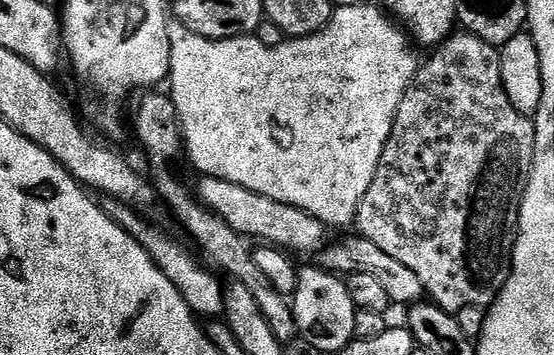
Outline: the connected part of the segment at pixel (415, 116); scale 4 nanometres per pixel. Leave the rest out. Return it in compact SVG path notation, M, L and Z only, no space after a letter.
M452 33L438 49L430 52L431 60L416 70L411 86L403 95L401 105L395 114L393 129L389 133L389 141L381 153L381 161L377 165L373 183L369 185L365 197L359 202L358 234L373 241L373 245L389 253L389 257L401 261L401 265L407 266L417 275L417 281L421 281L426 298L441 310L452 313L460 313L459 311L465 310L466 307L486 308L500 290L501 276L508 270L511 252L515 249L519 206L523 203L523 188L527 185L527 176L531 173L531 162L535 156L535 124L528 116L517 113L517 109L509 105L509 97L505 97L499 52L500 48L481 41L481 37L466 33Z

